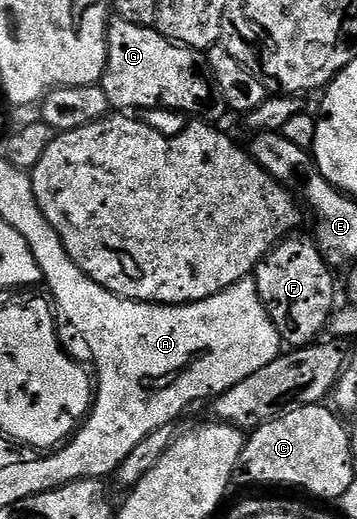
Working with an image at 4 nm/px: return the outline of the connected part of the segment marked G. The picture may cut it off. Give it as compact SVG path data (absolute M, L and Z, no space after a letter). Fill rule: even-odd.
M117 17L108 24L108 59L98 85L106 92L109 107L116 112L181 110L208 120L226 114L216 77L201 51L172 42L151 26L130 24Z

